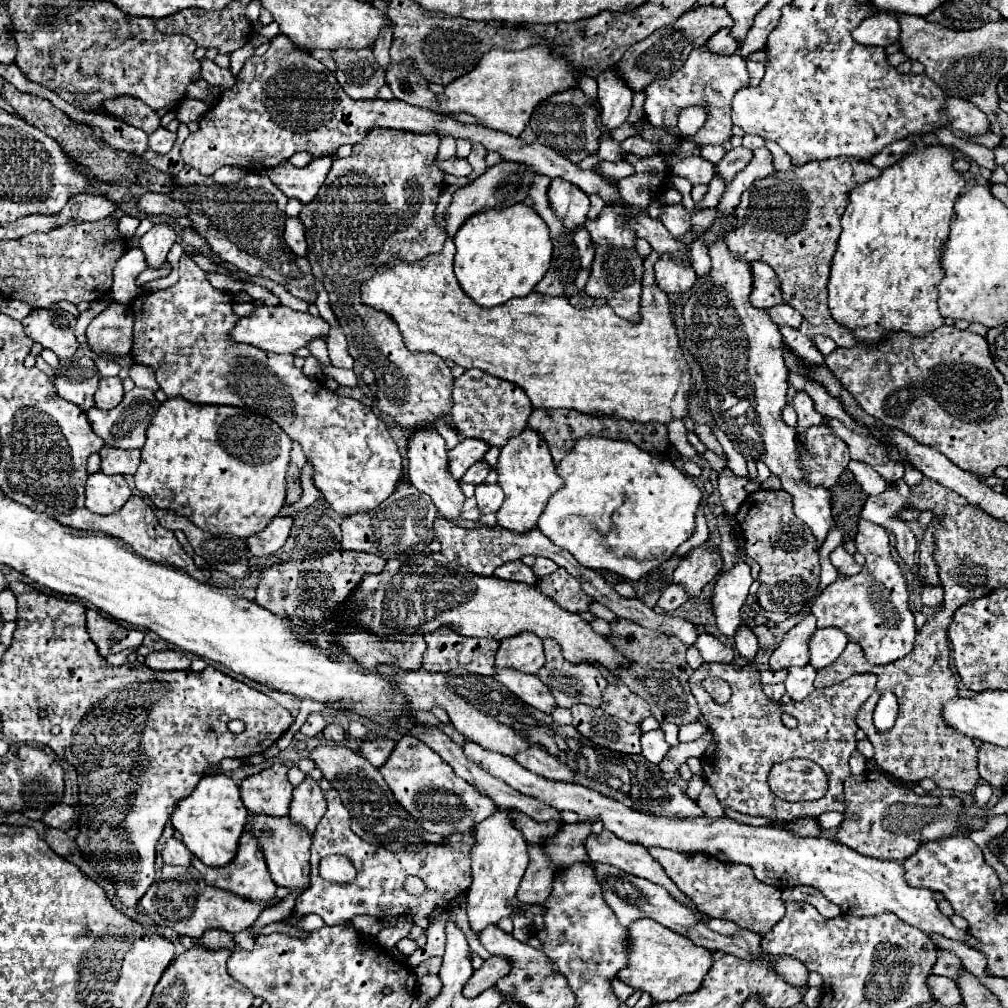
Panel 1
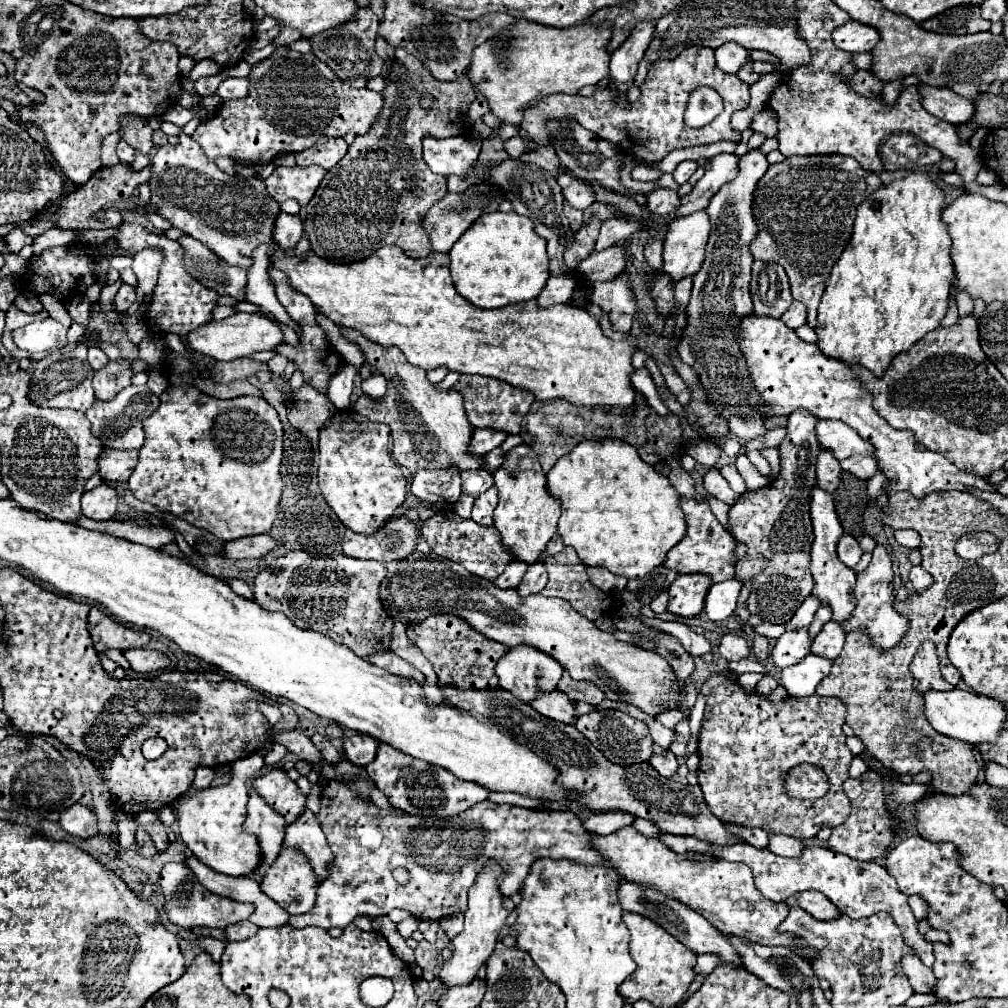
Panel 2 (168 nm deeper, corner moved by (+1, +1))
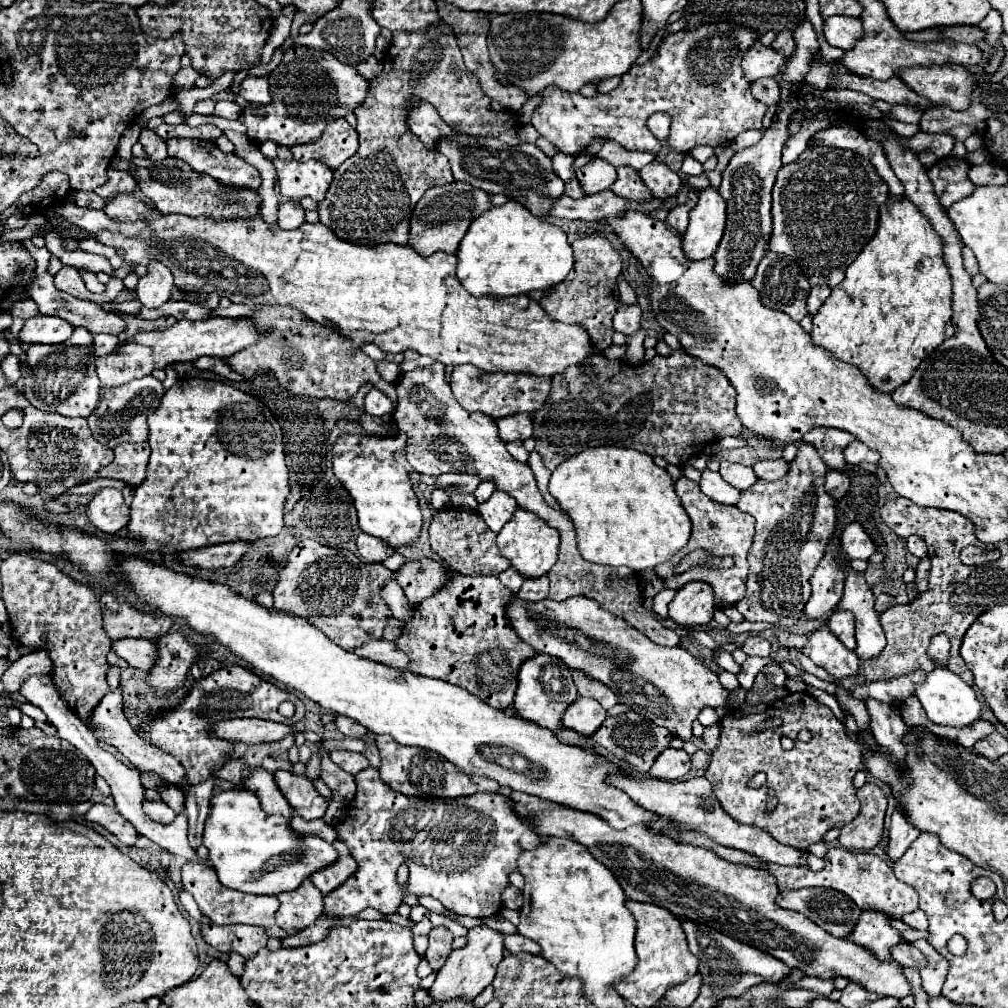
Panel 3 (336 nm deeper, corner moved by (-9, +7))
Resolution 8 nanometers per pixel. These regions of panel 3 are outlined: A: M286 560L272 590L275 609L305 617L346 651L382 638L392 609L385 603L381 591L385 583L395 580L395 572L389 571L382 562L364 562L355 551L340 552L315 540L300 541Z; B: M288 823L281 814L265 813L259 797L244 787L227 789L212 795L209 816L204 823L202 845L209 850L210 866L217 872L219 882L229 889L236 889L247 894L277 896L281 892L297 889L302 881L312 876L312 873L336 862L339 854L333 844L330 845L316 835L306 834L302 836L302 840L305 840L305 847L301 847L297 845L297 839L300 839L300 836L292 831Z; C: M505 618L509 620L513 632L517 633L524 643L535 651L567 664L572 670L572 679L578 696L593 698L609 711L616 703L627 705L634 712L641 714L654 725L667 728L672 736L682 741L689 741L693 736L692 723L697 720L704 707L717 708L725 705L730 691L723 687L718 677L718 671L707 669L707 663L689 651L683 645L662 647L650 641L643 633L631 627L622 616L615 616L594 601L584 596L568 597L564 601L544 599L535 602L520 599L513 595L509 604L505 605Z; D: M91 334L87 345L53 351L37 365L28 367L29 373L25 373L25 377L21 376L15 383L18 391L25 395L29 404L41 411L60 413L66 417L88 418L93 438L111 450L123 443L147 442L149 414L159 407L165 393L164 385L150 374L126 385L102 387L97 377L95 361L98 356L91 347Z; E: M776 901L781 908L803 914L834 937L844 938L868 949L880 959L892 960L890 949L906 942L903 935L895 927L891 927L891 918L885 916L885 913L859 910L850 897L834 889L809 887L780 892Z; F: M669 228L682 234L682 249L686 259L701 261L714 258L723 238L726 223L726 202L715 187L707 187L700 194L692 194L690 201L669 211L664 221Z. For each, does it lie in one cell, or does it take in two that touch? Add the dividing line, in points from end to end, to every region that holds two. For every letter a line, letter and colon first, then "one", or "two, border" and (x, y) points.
A: one
B: one
C: two, border (572, 670), (583, 672), (589, 677), (603, 682), (615, 694), (618, 701)
D: two, border (102, 387), (99, 390), (99, 399), (96, 407), (88, 417)
E: two, border (862, 911), (848, 934), (843, 937)
F: two, border (697, 195), (696, 202), (688, 213), (688, 221), (683, 234)

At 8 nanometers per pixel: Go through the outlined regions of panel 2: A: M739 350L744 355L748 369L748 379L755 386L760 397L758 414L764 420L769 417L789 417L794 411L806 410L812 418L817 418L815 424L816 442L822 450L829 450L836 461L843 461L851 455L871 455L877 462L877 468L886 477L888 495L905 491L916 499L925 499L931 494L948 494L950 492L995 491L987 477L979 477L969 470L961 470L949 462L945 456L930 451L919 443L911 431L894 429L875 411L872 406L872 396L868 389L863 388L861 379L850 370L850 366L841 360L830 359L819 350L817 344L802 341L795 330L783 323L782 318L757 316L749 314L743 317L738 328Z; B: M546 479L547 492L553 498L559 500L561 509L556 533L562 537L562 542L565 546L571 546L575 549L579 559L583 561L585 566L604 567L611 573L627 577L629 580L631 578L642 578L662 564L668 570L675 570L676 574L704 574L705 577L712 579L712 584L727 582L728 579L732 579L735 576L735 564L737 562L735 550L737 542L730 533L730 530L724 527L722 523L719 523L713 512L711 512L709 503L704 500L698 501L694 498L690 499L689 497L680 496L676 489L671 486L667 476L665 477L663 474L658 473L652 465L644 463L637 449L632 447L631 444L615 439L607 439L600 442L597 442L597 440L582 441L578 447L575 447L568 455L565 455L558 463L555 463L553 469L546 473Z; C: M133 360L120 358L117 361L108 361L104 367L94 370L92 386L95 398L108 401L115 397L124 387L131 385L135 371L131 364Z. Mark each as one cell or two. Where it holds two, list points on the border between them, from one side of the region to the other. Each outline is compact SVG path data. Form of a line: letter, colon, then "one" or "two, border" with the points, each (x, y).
A: two, border (818, 420), (831, 418), (844, 422), (872, 446), (874, 455)
B: two, border (680, 496), (678, 498), (678, 507), (684, 516), (685, 532), (666, 553), (662, 563)
C: one

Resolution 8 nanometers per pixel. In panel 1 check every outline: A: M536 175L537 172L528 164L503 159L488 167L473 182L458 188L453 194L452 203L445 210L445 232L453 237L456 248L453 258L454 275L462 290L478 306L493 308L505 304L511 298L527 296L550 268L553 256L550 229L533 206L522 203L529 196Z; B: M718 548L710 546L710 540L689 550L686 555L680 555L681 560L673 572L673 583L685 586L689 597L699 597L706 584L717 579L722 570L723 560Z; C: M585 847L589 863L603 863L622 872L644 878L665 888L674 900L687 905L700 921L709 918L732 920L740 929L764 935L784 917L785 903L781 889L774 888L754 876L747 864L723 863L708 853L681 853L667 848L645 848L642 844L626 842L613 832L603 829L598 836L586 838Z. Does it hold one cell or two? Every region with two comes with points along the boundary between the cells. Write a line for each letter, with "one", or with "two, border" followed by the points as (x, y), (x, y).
A: two, border (521, 202), (511, 203), (503, 207), (487, 207), (476, 211), (459, 226), (453, 236)
B: one
C: two, border (649, 849), (649, 853), (660, 864), (673, 883), (709, 917)

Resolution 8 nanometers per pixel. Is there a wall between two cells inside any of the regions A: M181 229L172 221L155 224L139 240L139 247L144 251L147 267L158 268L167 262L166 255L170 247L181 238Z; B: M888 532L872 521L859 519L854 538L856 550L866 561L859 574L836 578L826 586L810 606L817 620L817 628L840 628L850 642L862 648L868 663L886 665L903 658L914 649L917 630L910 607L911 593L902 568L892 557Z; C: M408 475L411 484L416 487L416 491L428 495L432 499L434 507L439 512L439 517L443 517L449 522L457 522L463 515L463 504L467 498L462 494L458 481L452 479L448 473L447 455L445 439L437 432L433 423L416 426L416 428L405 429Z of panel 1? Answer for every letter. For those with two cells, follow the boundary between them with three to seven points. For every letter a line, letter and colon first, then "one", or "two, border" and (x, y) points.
A: one
B: one
C: one

